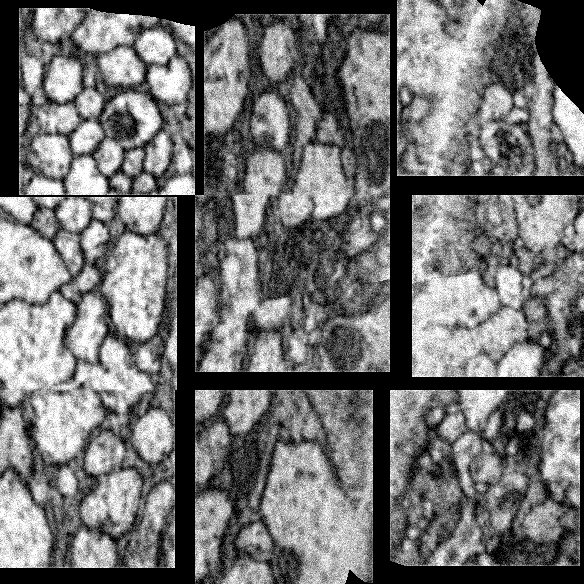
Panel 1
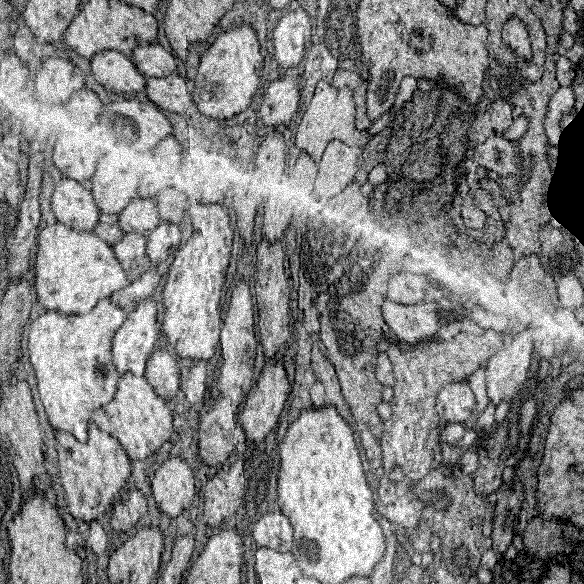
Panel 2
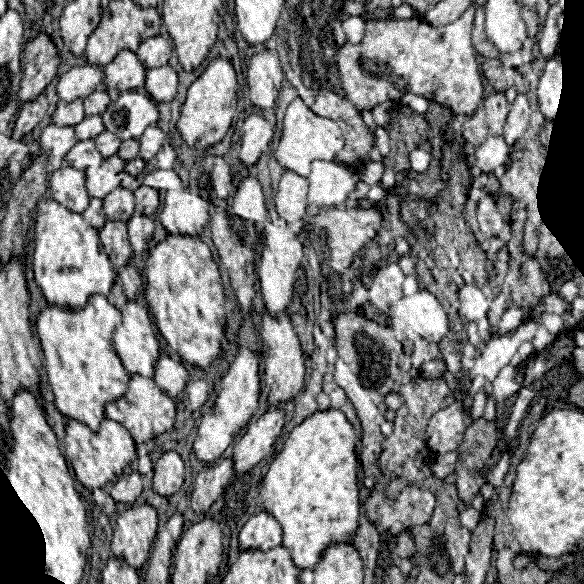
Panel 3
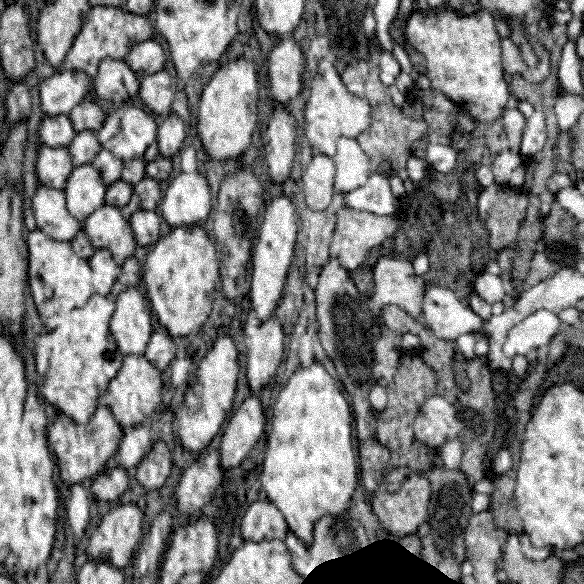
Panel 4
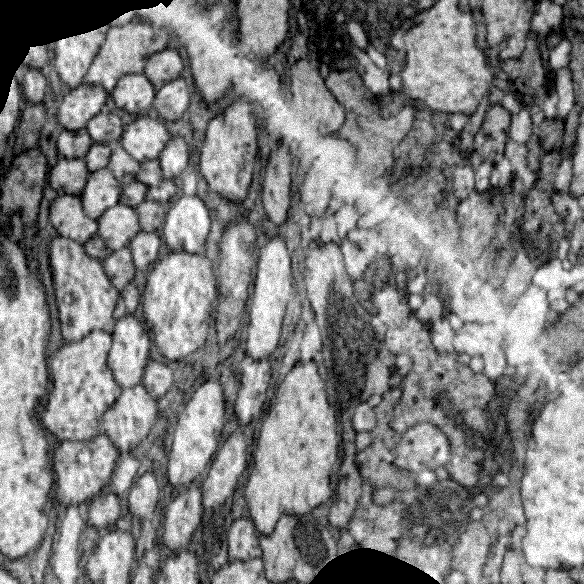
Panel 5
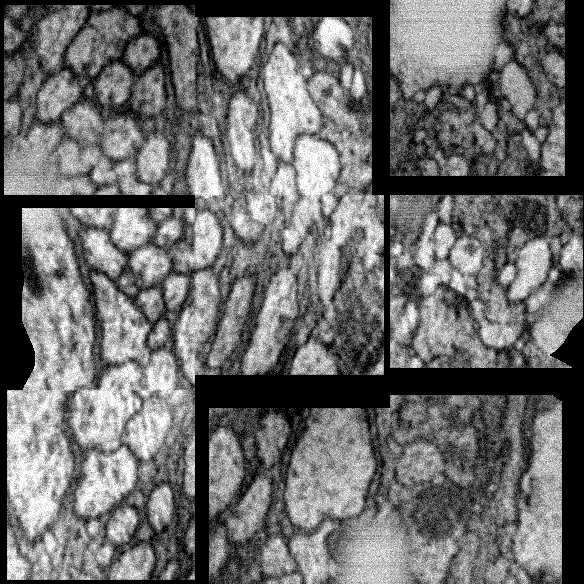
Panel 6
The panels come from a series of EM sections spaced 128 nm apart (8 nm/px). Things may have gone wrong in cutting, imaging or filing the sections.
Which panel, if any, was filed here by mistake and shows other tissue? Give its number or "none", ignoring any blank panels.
none

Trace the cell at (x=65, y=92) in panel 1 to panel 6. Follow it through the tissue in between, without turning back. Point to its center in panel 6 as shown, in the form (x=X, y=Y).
(x=60, y=92)

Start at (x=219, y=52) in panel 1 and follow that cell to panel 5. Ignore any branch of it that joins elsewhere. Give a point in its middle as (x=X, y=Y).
(x=229, y=149)

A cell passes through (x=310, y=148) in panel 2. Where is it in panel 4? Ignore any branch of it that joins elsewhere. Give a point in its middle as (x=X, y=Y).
(x=331, y=112)

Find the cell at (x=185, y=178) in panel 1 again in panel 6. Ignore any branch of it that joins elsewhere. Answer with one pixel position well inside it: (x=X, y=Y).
(x=197, y=243)

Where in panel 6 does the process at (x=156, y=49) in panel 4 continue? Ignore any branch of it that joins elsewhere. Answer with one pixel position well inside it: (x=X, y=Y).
(x=143, y=52)

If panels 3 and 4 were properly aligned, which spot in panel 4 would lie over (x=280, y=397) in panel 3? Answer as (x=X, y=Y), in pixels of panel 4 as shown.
(x=262, y=364)

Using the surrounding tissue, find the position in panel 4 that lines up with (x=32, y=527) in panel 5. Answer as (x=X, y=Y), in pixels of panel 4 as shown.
(x=33, y=516)

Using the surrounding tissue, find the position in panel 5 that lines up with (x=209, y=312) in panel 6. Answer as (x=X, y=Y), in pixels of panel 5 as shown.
(x=205, y=308)

